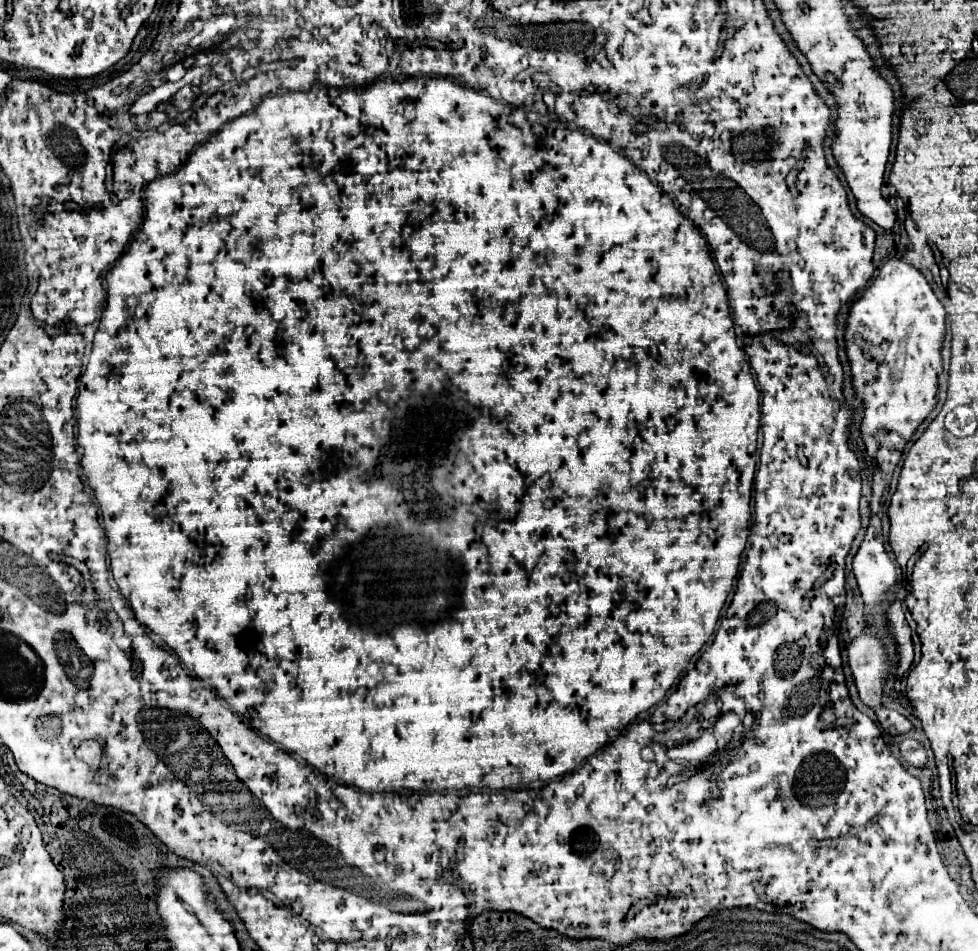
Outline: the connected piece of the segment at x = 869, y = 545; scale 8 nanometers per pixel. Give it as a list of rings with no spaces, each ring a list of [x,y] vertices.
[[[872,518],[866,530],[866,536],[854,556],[854,576],[866,604],[866,618],[872,624],[872,612],[878,606],[878,600],[894,586],[896,568],[884,548],[882,524],[880,518]]]

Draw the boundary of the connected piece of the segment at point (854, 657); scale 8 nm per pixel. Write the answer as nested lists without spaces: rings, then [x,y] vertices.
[[[862,634],[850,644],[848,658],[860,700],[874,710],[882,704],[882,686],[888,672],[888,656],[884,646],[874,634]]]

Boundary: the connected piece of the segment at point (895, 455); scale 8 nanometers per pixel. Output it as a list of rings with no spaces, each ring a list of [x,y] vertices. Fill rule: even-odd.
[[[890,258],[880,268],[876,280],[850,306],[844,340],[852,388],[864,406],[860,434],[866,454],[874,462],[870,502],[874,514],[882,508],[886,486],[906,444],[938,404],[938,376],[942,372],[942,342],[946,334],[944,316],[944,306],[926,278],[912,264],[898,258]],[[870,344],[882,354],[880,362],[866,356],[870,354]]]

